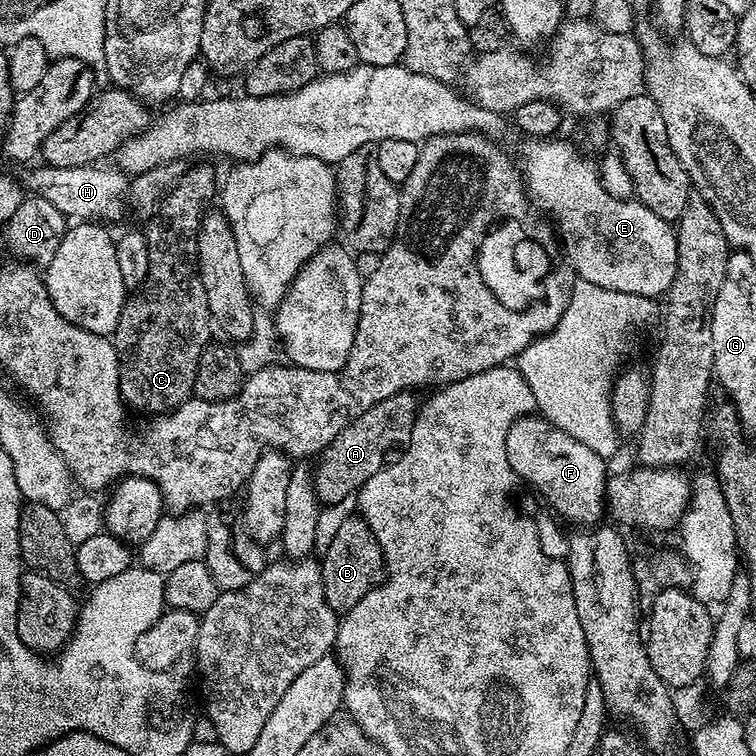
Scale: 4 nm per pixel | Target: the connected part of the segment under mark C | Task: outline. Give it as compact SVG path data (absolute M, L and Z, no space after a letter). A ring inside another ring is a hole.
M196 172L192 177L190 176L177 184L163 201L156 205L152 215L147 217L148 228L143 229L143 234L148 240L150 258L148 276L136 294L138 296L133 300L131 297L125 303L116 331L110 337L116 352L122 352L123 358L128 362L126 366L128 370L120 372L120 398L129 409L137 408L140 412L152 412L148 414L167 414L192 396L198 358L213 339L214 323L210 307L207 306L206 293L199 278L196 254L196 238L200 233L201 221L206 215L203 200L204 196L212 192L212 180L204 172ZM142 334L152 336L152 346L156 352L152 354L152 358L148 354L148 358L142 356L138 360L130 360L130 358L136 358L132 340L138 336L142 338Z

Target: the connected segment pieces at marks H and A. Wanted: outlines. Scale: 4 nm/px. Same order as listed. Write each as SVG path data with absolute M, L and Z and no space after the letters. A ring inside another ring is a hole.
M40 166L32 184L36 188L35 193L45 197L54 210L58 210L65 218L76 222L100 222L103 216L112 216L120 207L125 207L126 193L130 187L125 173L115 167L102 167L58 169Z
M411 391L399 392L375 404L366 414L350 422L350 426L320 453L315 461L312 486L321 505L351 501L362 485L385 467L389 457L407 445L418 411L418 400L412 396L415 395Z

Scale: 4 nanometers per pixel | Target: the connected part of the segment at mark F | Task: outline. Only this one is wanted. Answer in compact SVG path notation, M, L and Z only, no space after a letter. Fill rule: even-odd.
M533 415L516 420L514 426L510 426L510 434L506 434L506 454L517 478L525 480L562 519L580 524L576 526L596 526L601 523L600 515L605 515L606 512L606 489L610 476L610 472L604 469L605 457L594 454L547 420L535 418Z

